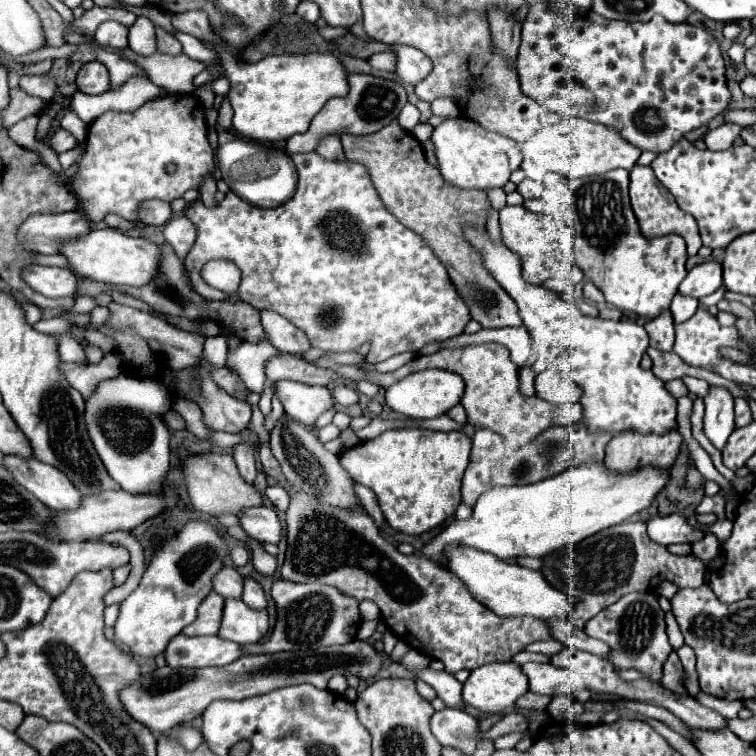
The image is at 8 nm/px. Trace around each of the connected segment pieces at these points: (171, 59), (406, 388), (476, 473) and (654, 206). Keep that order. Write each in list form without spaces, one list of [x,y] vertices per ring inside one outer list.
[[[128,47],[120,51],[120,57],[136,63],[148,79],[152,79],[154,85],[168,89],[170,95],[188,95],[194,91],[192,79],[206,69],[204,63],[190,59],[186,53],[178,55],[166,55],[166,53],[156,53],[156,57],[142,57],[130,51]]]
[[[428,369],[428,371],[418,371],[414,375],[408,375],[406,379],[390,385],[386,389],[386,403],[390,409],[410,419],[430,419],[430,417],[444,415],[450,407],[460,403],[462,395],[464,395],[464,381],[460,375],[444,369]]]
[[[476,429],[472,437],[472,455],[470,465],[462,479],[462,501],[474,505],[476,499],[486,491],[490,483],[490,469],[498,463],[494,457],[500,457],[504,451],[504,439],[490,429]]]
[[[634,165],[630,169],[630,199],[632,199],[632,209],[634,209],[634,215],[638,219],[638,225],[640,225],[640,231],[644,237],[660,237],[660,235],[676,233],[686,241],[690,257],[694,257],[698,253],[698,249],[702,247],[702,241],[698,235],[696,219],[692,215],[684,213],[676,205],[676,199],[668,193],[668,189],[664,189],[664,185],[660,185],[660,181],[656,179],[656,175],[650,167]]]

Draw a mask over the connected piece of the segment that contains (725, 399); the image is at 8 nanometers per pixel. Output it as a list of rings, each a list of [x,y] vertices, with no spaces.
[[[710,387],[708,397],[704,397],[704,405],[704,435],[722,451],[734,431],[734,397],[726,389]]]

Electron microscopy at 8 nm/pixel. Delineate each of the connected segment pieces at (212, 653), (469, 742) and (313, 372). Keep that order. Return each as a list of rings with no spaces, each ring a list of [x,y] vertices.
[[[180,633],[168,643],[164,657],[172,667],[228,665],[242,657],[242,647],[222,637],[186,637]]]
[[[442,709],[432,715],[432,733],[444,747],[454,747],[464,755],[472,755],[480,743],[478,719],[460,709]]]
[[[276,353],[274,357],[270,357],[264,373],[270,381],[290,379],[306,385],[328,385],[336,377],[330,369],[320,369],[290,353]]]

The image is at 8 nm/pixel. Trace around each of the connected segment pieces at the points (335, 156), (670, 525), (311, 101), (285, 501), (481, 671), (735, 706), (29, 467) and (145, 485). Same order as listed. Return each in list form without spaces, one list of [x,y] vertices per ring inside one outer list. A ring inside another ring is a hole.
[[[328,135],[322,139],[322,143],[316,147],[316,153],[320,153],[328,161],[346,161],[344,149],[338,135]]]
[[[664,515],[648,521],[648,535],[652,541],[670,543],[696,543],[704,539],[704,533],[694,529],[684,515]]]
[[[203,42],[206,47],[220,55],[224,73],[230,79],[230,93],[228,99],[234,109],[232,125],[242,137],[250,137],[256,141],[286,141],[288,137],[296,133],[304,133],[310,127],[312,117],[324,107],[324,103],[332,97],[346,97],[350,85],[348,85],[348,71],[342,65],[342,61],[336,55],[330,53],[306,53],[306,55],[270,55],[264,57],[258,63],[238,63],[228,53],[222,53],[220,48],[211,43]]]
[[[268,487],[266,489],[266,497],[274,503],[274,507],[276,509],[280,509],[280,511],[286,511],[288,509],[288,505],[290,505],[290,497],[288,497],[288,493],[286,493],[286,489],[284,487]]]
[[[494,661],[470,671],[462,689],[462,699],[486,713],[504,713],[528,691],[524,671],[514,661]],[[492,705],[492,707],[482,707]]]
[[[698,695],[698,701],[714,711],[718,711],[722,717],[726,719],[734,719],[738,717],[740,709],[744,709],[744,701],[724,701],[720,697],[712,697],[712,695]]]
[[[14,455],[4,457],[4,467],[16,477],[16,481],[34,493],[52,511],[72,511],[80,507],[82,493],[60,473],[60,469],[38,461],[36,457],[20,459]]]
[[[120,375],[114,379],[100,381],[100,385],[94,389],[94,393],[86,399],[86,411],[84,421],[88,435],[92,437],[92,445],[102,459],[108,473],[116,479],[116,483],[128,491],[128,493],[146,493],[146,491],[160,491],[166,471],[170,467],[170,433],[160,421],[160,415],[164,415],[172,407],[172,395],[164,385],[156,379],[138,379],[132,375]]]

